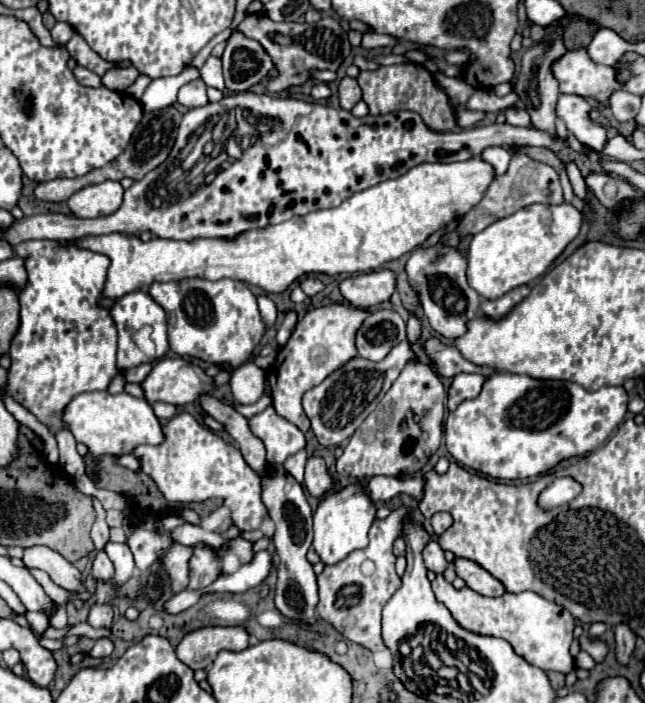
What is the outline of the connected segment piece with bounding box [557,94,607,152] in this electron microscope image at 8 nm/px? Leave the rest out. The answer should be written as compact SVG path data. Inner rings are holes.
M561 94L557 102L557 116L565 122L567 130L585 146L601 152L607 144L607 130L589 118L591 104L587 98L577 94Z

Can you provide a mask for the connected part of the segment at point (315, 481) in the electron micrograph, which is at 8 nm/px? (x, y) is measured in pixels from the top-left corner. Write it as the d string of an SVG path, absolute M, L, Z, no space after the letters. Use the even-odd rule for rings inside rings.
M309 456L305 464L305 488L311 496L319 498L331 490L331 478L325 468L325 460L321 456Z

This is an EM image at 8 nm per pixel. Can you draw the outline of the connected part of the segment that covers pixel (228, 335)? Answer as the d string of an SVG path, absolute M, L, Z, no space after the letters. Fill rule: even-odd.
M185 278L179 282L153 282L149 294L167 312L169 344L175 354L215 366L227 364L229 370L235 370L249 360L257 360L253 358L253 350L267 332L267 326L257 308L257 298L245 282L233 278L215 282L205 278Z

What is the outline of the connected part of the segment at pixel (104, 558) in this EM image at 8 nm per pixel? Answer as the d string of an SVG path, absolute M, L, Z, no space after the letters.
M101 550L97 556L95 556L95 560L93 560L93 564L91 564L91 574L95 576L95 578L99 578L99 580L111 580L113 578L113 562L109 560L109 556L105 554L105 550Z

